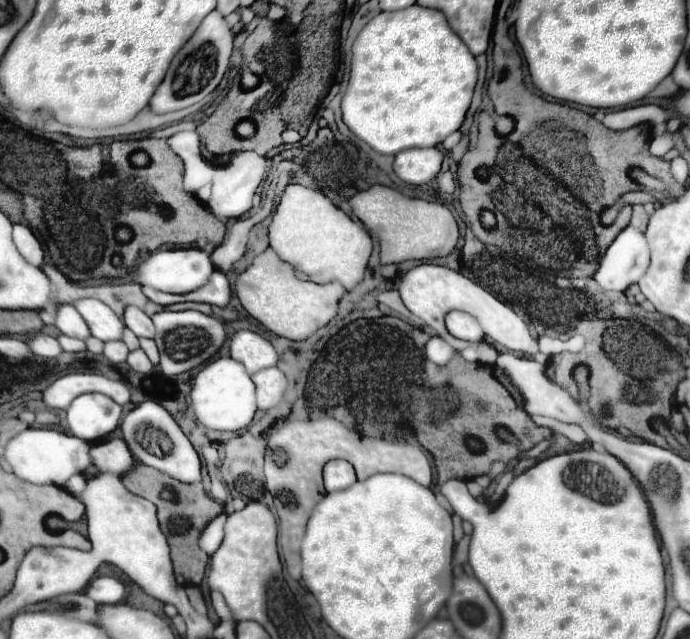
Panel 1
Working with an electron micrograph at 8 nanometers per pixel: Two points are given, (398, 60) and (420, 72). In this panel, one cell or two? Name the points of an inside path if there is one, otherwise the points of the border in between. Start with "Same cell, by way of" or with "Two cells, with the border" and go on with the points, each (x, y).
Same cell, by way of (409, 63)

